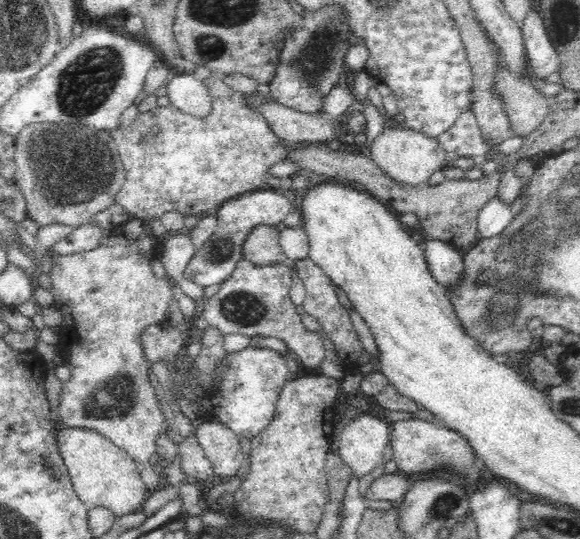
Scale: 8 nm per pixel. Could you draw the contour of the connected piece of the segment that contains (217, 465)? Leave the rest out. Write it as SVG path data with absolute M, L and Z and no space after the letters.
M204 421L195 434L212 463L215 476L221 478L240 475L246 456L240 450L239 436L218 421Z

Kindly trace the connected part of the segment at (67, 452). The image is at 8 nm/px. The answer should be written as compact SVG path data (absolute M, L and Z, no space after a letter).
M60 428L56 432L55 444L62 455L67 472L70 473L71 484L80 500L91 506L104 507L117 517L132 513L149 497L148 487L145 487L141 474L137 471L137 463L113 442L100 435L97 431L84 428Z

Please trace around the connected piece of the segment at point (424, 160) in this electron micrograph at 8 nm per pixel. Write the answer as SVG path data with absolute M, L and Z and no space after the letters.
M391 122L384 126L382 133L374 139L372 146L366 149L371 161L390 181L402 185L402 187L417 188L426 185L430 176L446 168L449 157L441 148L437 138L428 137L414 129L400 125L400 122Z

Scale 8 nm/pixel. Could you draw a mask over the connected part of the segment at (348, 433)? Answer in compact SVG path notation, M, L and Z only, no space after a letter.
M366 413L358 416L347 425L346 429L342 430L338 450L340 456L352 469L353 476L364 478L366 474L370 474L372 470L376 470L384 462L384 454L386 454L388 444L390 444L390 424Z

